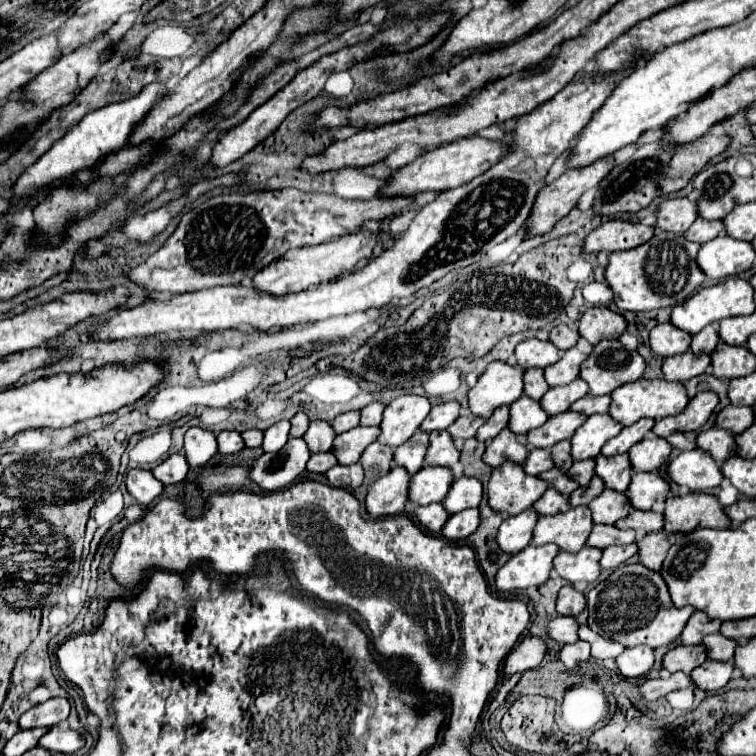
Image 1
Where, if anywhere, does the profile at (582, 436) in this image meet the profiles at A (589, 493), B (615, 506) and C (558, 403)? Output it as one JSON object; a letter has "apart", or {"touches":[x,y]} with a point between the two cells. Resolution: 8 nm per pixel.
{"A":"apart","B":"apart","C":"apart"}

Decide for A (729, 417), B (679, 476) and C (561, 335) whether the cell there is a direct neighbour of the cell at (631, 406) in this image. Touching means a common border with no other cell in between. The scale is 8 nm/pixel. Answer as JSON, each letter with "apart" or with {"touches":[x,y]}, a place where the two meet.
{"A":"apart","B":"apart","C":"apart"}

